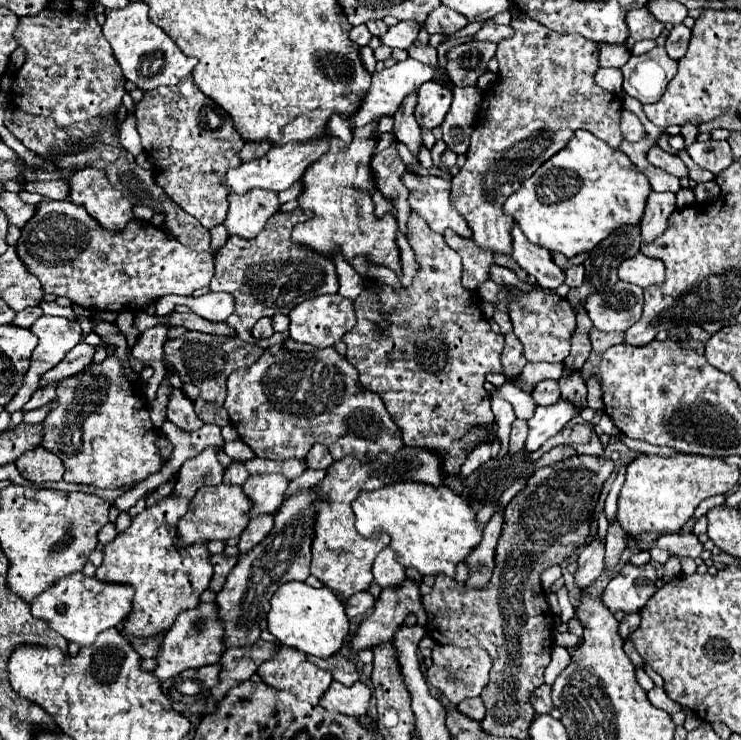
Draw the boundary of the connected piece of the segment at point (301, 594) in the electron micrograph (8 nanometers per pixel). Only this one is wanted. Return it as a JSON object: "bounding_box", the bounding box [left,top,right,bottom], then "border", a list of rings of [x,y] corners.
{"bounding_box":[268,581,348,657],"border":[[[288,581],[278,587],[278,591],[270,599],[270,605],[268,631],[282,645],[294,647],[310,655],[330,657],[342,647],[348,635],[348,617],[344,605],[336,599],[332,591],[328,591],[328,587],[316,589],[300,581]]]}

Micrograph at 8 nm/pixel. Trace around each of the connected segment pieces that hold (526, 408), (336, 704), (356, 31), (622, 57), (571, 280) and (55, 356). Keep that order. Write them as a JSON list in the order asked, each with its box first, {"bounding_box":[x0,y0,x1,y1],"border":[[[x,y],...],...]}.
[{"bounding_box":[492,381,536,419],"border":[[[506,381],[504,385],[498,385],[492,389],[492,395],[498,395],[502,399],[506,399],[508,403],[512,403],[514,407],[514,413],[516,417],[520,419],[530,419],[534,415],[534,409],[536,409],[536,403],[532,399],[532,395],[524,393],[522,389],[518,389],[514,383]]]},{"bounding_box":[320,681,372,717],"border":[[[332,681],[320,705],[324,705],[328,711],[338,711],[338,713],[360,717],[360,715],[368,715],[370,699],[372,699],[372,689],[362,681],[356,681],[352,687]]]},{"bounding_box":[350,25,372,47],"border":[[[358,25],[358,27],[352,27],[350,39],[352,39],[354,43],[358,43],[360,47],[364,47],[364,45],[368,45],[368,41],[372,39],[372,35],[370,35],[370,31],[368,31],[366,25]]]},{"bounding_box":[598,43,630,67],"border":[[[598,43],[600,67],[622,67],[630,59],[630,51],[624,45]]]},{"bounding_box":[564,265,584,287],"border":[[[574,265],[574,267],[566,269],[564,273],[566,273],[566,283],[570,287],[576,287],[576,285],[584,283],[584,267],[582,265]]]},{"bounding_box":[6,315,82,413],"border":[[[42,315],[42,317],[30,327],[30,331],[32,331],[34,335],[38,335],[38,345],[36,345],[36,349],[34,349],[32,365],[30,365],[28,373],[24,375],[24,383],[22,383],[20,391],[18,391],[18,393],[12,397],[12,401],[6,405],[6,409],[8,409],[10,413],[14,413],[16,409],[22,409],[22,407],[30,401],[32,393],[34,393],[34,391],[38,389],[38,385],[40,385],[40,377],[42,377],[48,369],[52,369],[56,363],[60,363],[60,359],[64,359],[64,355],[66,355],[74,345],[78,345],[80,333],[82,333],[78,319],[52,317],[52,315]]]}]

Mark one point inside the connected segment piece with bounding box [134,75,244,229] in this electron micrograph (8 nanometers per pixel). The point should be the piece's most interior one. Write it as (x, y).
(192, 141)

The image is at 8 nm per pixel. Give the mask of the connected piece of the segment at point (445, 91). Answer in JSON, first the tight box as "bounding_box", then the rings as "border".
{"bounding_box":[416,81,452,129],"border":[[[428,81],[418,89],[418,105],[416,105],[416,121],[420,127],[434,129],[438,127],[448,109],[452,105],[452,91],[436,81]]]}

